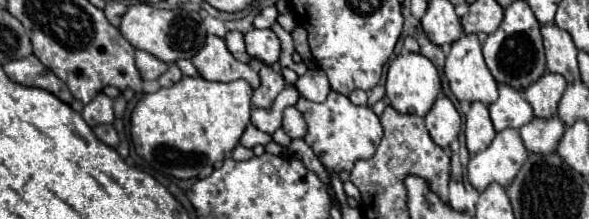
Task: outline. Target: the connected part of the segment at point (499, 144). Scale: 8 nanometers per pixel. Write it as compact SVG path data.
M506 128L496 134L488 148L470 158L468 180L476 190L484 190L490 182L508 186L526 158L528 152L518 136L518 130Z

